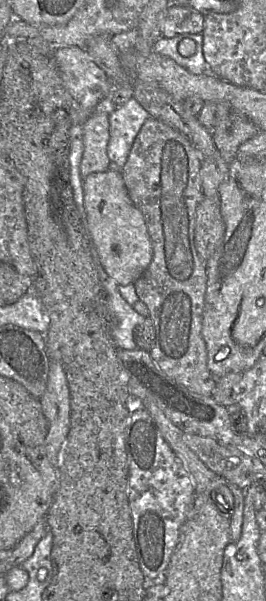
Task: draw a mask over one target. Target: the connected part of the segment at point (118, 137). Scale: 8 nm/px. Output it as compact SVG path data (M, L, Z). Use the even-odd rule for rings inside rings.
M134 97L109 114L110 139L107 154L120 168L124 167L138 132L150 117Z

